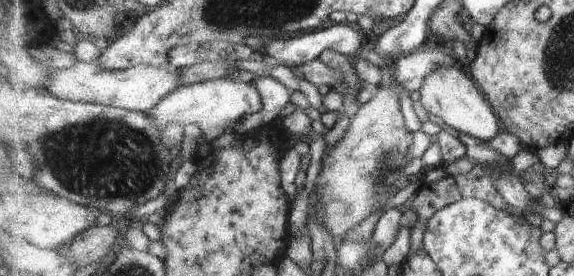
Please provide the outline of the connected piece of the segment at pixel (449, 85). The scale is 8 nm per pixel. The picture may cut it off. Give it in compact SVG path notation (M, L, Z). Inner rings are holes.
M459 68L439 69L426 80L420 92L420 102L425 110L462 134L488 141L504 130L493 104L489 102L472 78L466 76Z

